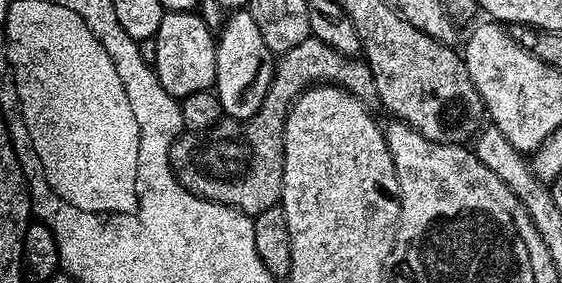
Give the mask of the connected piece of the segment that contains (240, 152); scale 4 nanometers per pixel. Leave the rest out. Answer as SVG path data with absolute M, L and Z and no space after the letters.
M309 36L302 44L279 55L266 100L262 100L262 108L253 118L243 119L241 125L237 119L225 117L196 137L188 132L181 133L168 150L174 176L191 194L223 206L233 206L249 216L277 205L282 192L284 121L288 119L289 108L304 91L317 84L340 86L361 100L371 99L374 94L367 62L340 54L322 44L322 40Z

